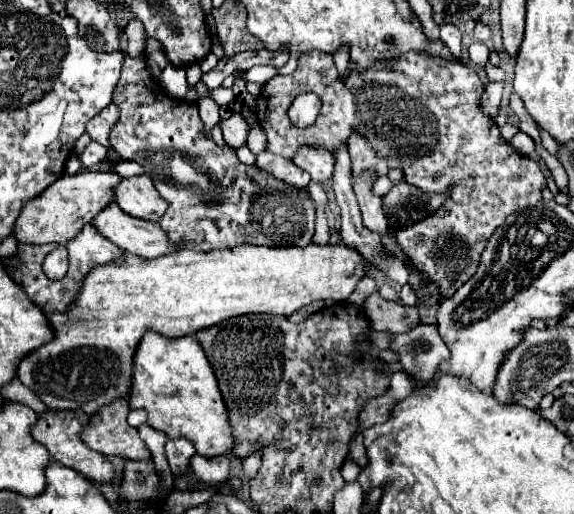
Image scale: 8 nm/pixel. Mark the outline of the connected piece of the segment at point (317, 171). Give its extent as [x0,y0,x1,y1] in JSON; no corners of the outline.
[293,147,335,183]

